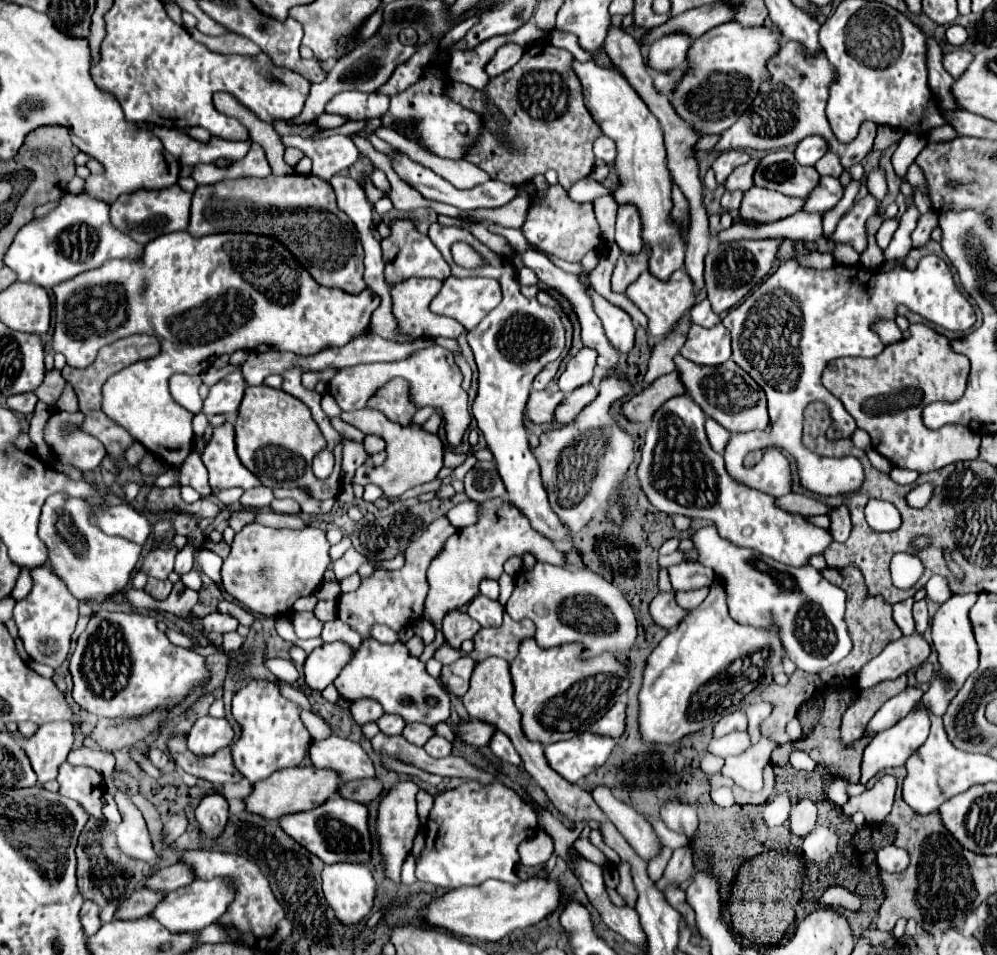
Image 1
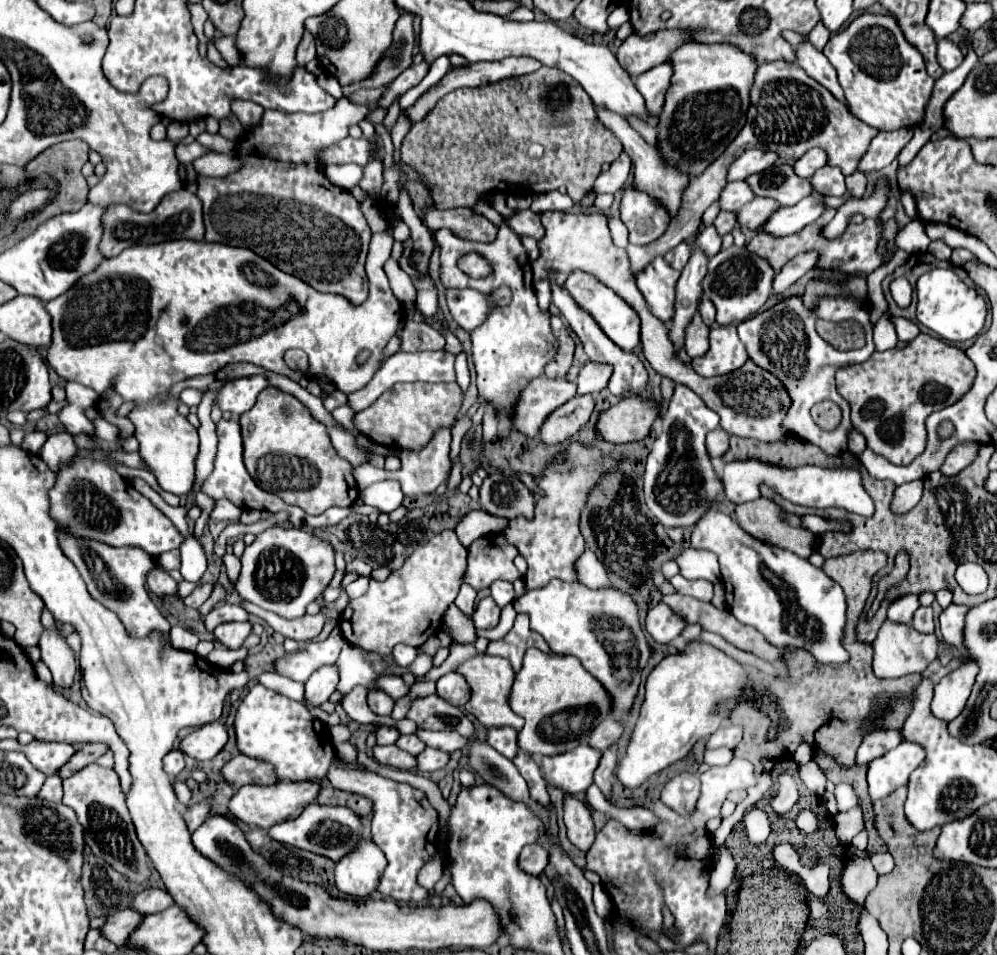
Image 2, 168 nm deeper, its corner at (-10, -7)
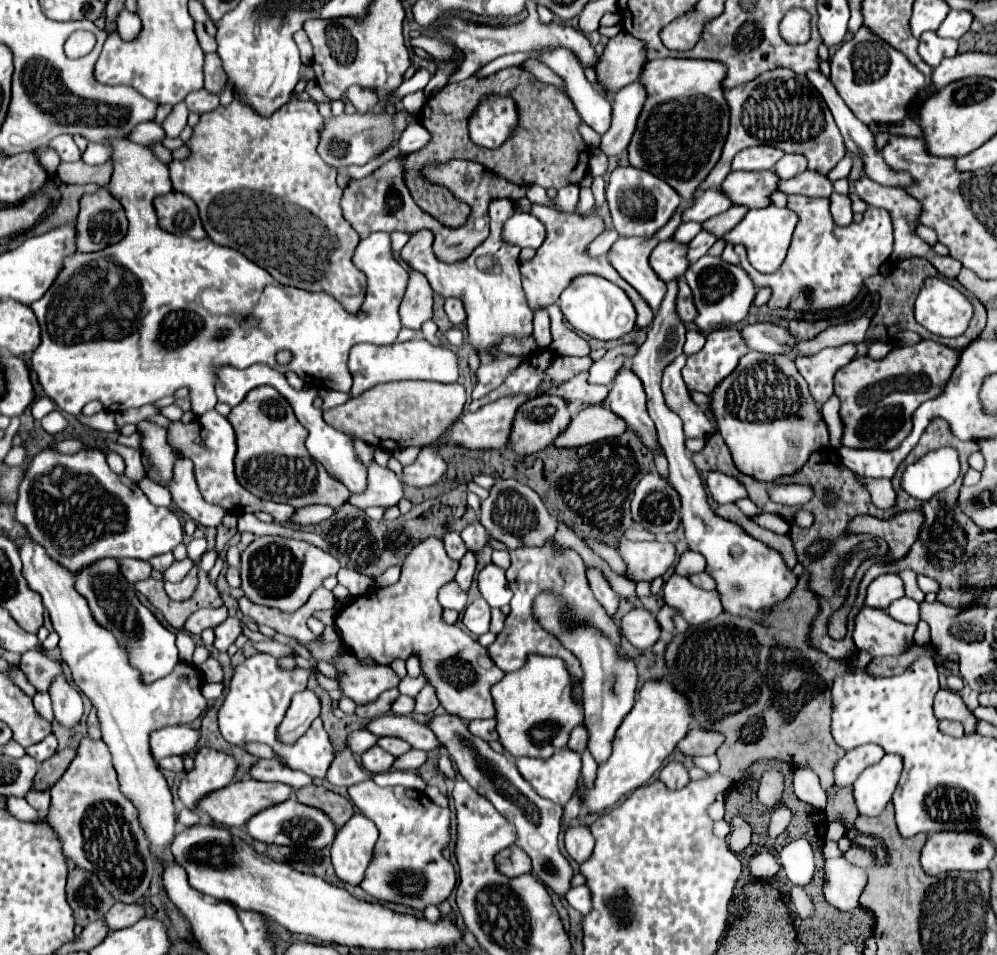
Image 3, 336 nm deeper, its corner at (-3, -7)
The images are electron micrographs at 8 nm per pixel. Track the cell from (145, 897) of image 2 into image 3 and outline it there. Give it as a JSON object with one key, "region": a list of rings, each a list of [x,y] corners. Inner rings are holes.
{"region":[[[115,902],[113,908],[107,912],[105,916],[105,924],[109,926],[109,930],[121,930],[125,926],[135,924],[137,920],[141,920],[145,916],[145,908],[139,904],[123,904],[123,902]]]}

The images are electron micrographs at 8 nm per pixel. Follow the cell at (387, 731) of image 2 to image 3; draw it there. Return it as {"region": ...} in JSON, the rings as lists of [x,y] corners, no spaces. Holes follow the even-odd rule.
{"region":[[[357,730],[357,732],[351,732],[347,736],[347,746],[351,748],[351,752],[355,754],[363,754],[367,752],[371,746],[375,746],[379,740],[379,736],[367,732],[367,730]]]}

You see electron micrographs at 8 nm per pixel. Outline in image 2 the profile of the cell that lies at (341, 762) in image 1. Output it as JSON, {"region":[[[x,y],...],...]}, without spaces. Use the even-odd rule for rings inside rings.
{"region":[[[342,766],[330,768],[328,780],[334,788],[352,792],[368,798],[374,804],[372,818],[372,840],[386,854],[388,866],[380,878],[378,892],[390,896],[398,902],[424,902],[428,890],[416,882],[420,868],[436,854],[436,834],[438,834],[438,812],[430,806],[430,824],[428,824],[428,798],[422,790],[416,790],[408,784],[400,784],[388,778],[382,778],[376,772],[368,770],[346,770]]]}

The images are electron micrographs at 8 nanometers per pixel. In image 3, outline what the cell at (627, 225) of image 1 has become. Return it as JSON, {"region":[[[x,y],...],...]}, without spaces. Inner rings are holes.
{"region":[[[619,166],[613,170],[609,180],[607,202],[609,202],[613,226],[621,236],[649,238],[669,222],[671,214],[681,204],[681,196],[669,184],[665,184],[665,180],[659,180],[649,172],[643,172],[633,166],[625,166],[625,168]]]}

